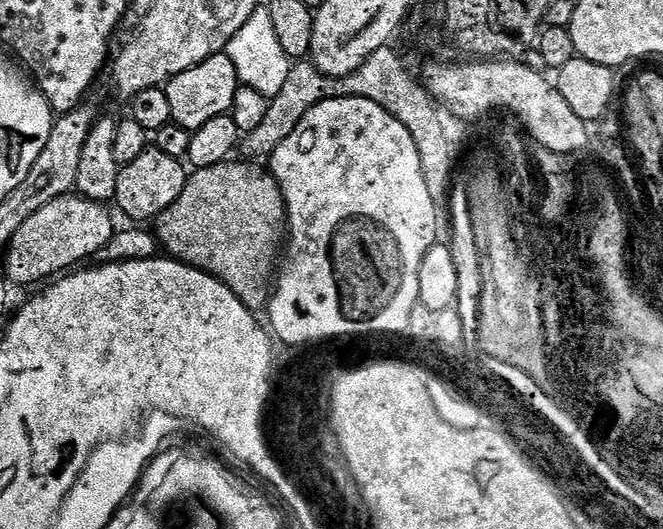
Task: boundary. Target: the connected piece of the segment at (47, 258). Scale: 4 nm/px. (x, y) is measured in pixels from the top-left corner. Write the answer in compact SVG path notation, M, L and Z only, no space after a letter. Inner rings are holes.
M79 194L54 198L54 202L42 206L38 214L26 218L18 234L14 234L3 253L3 275L13 285L36 284L39 280L48 282L96 258L118 231L118 225L106 209L103 203L88 200Z

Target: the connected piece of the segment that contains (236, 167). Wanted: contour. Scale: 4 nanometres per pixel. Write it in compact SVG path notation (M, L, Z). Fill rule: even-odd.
M225 162L223 164L215 164L209 168L197 168L187 177L182 192L178 194L177 200L169 206L164 212L157 216L154 220L154 235L158 241L159 247L164 248L169 257L174 260L181 260L184 264L190 265L192 268L197 268L203 272L208 272L214 278L218 278L226 285L232 293L252 311L253 314L267 309L270 299L270 289L274 284L274 269L278 264L278 253L282 248L282 241L286 236L286 221L288 219L288 211L284 208L284 195L278 186L278 182L272 176L271 171L267 167L261 166L256 162L239 162L240 164L232 164L233 162Z

